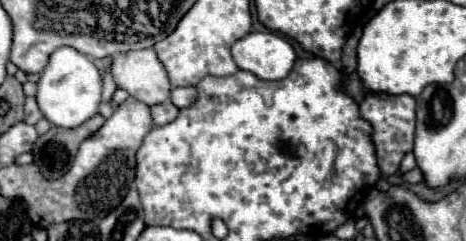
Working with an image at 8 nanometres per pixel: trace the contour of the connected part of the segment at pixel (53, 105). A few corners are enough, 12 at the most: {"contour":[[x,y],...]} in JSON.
{"contour":[[59,47],[37,81],[43,117],[77,127],[99,113],[101,75]]}

